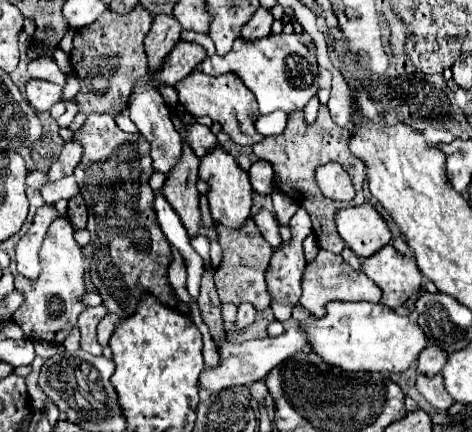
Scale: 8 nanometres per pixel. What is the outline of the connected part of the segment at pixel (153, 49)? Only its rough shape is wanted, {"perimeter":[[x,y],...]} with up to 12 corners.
{"perimeter":[[156,16],[144,40],[150,78],[180,40],[174,16]]}

